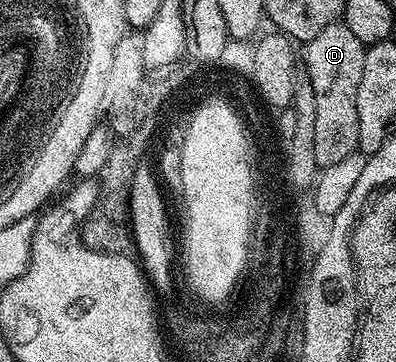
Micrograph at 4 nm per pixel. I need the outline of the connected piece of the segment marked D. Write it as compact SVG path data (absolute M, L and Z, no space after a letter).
M337 22L326 26L318 38L307 41L302 48L302 60L308 81L314 86L314 102L318 102L318 119L314 122L314 158L321 169L342 162L360 147L358 142L358 82L362 82L362 66L366 46L354 38L354 33Z

